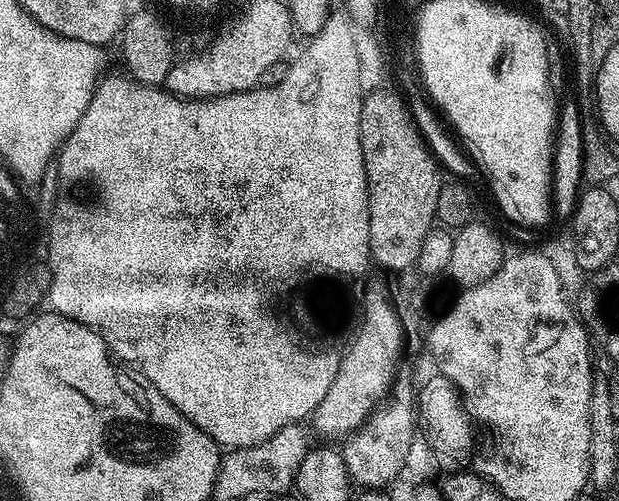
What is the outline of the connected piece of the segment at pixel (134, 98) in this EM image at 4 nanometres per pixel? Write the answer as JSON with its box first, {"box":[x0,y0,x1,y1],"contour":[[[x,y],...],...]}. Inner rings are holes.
{"box":[47,21,373,450],"contour":[[[328,21],[307,45],[304,53],[288,64],[287,74],[281,83],[246,89],[244,93],[230,93],[224,97],[176,97],[166,88],[144,85],[127,75],[104,76],[89,107],[85,109],[85,115],[57,154],[59,181],[71,192],[71,197],[61,198],[55,205],[55,217],[50,218],[47,264],[55,261],[51,273],[131,273],[131,265],[163,265],[163,289],[55,289],[55,300],[49,303],[50,308],[62,317],[92,329],[124,366],[132,365],[127,367],[139,369],[138,376],[150,388],[169,399],[169,403],[173,403],[185,419],[205,431],[205,435],[213,438],[216,445],[228,450],[256,445],[277,435],[281,427],[306,422],[306,417],[308,420],[321,399],[325,399],[323,389],[329,389],[327,365],[319,365],[319,361],[311,361],[311,357],[299,357],[299,353],[287,353],[287,341],[283,341],[283,337],[271,337],[267,297],[321,301],[339,322],[350,326],[357,317],[355,293],[360,292],[361,286],[353,277],[341,277],[339,273],[366,274],[373,265],[369,191],[361,151],[361,107],[365,85],[356,73],[355,49],[352,49],[347,27]],[[283,285],[287,285],[285,291],[267,295],[271,289],[283,289]]]}

